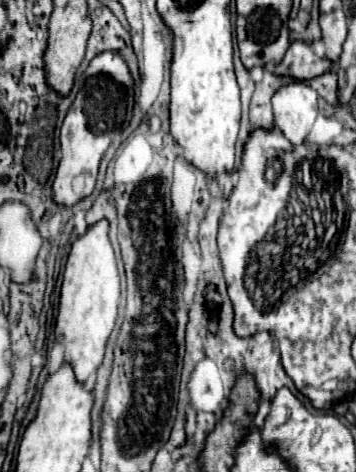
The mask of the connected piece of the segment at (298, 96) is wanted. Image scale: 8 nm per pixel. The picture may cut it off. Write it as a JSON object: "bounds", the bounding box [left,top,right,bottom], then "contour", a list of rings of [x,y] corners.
{"bounds":[273,82,317,144],"contour":[[[291,82],[273,96],[275,126],[291,144],[303,144],[317,118],[317,92],[305,82]]]}

